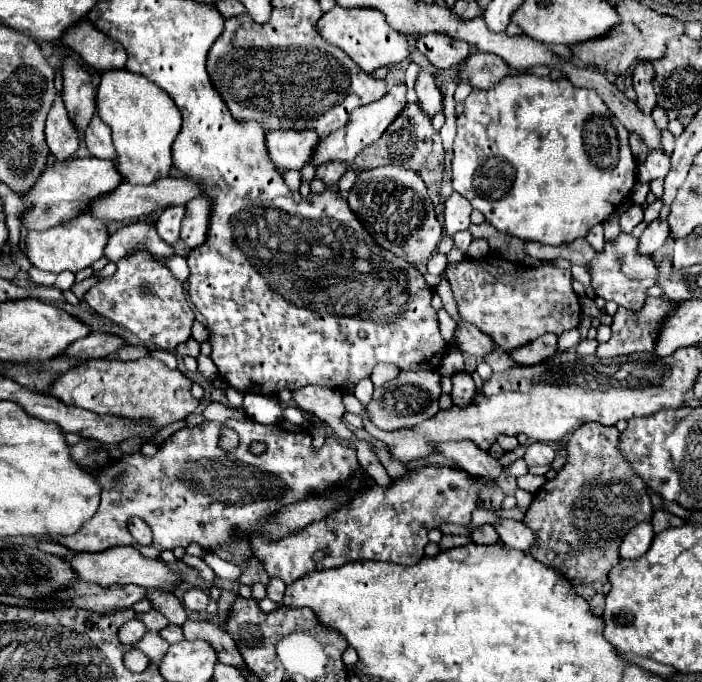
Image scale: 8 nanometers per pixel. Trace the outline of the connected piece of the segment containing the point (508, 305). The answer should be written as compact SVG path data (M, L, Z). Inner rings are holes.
M464 258L456 266L446 268L446 280L452 286L460 316L476 324L482 332L488 332L504 352L520 348L548 332L560 336L580 322L580 304L572 290L570 270L558 270L554 266L516 268L516 264L502 260L482 266L482 262Z

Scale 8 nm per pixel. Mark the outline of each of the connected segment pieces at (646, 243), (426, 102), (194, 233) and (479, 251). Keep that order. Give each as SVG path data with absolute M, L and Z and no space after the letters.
M654 220L646 226L644 234L638 240L638 252L644 256L652 256L658 248L664 246L668 240L668 222L666 220Z
M420 72L416 82L416 94L418 94L418 104L426 112L426 116L432 118L434 114L442 112L442 94L430 72Z
M198 196L196 200L188 202L186 216L182 220L182 232L180 232L180 238L188 248L196 248L206 240L208 212L212 212L212 206L208 204L208 196Z
M472 240L470 248L468 248L468 256L470 258L480 258L488 254L488 242L486 240Z

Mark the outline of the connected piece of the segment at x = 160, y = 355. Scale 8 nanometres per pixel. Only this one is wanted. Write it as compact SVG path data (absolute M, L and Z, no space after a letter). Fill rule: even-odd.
M156 348L156 350L150 352L150 356L162 360L168 368L176 368L176 366L178 366L178 360L176 360L176 356L174 356L172 352L164 352L164 350L158 350L158 348Z

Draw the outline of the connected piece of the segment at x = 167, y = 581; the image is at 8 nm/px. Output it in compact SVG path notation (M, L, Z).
M116 546L116 548L108 548L104 552L96 552L96 554L74 554L70 560L66 560L72 568L72 572L76 572L78 580L90 582L90 584L98 584L98 586L112 586L112 584L136 584L136 586L144 586L144 588L172 588L176 584L176 580L180 580L180 576L162 560L152 560L152 558L144 558L136 548L128 548L128 546Z

